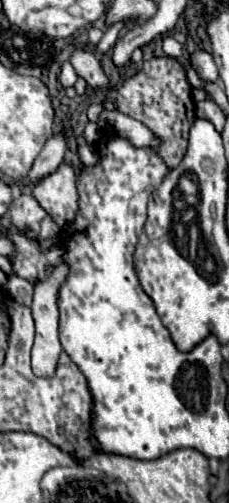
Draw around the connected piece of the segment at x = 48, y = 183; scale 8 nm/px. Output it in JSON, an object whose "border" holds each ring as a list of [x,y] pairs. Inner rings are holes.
{"border":[[[63,161],[57,171],[39,179],[33,185],[33,197],[63,229],[77,213],[75,165],[71,161]]]}

